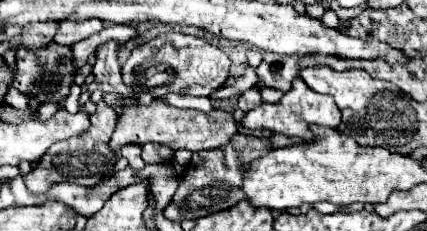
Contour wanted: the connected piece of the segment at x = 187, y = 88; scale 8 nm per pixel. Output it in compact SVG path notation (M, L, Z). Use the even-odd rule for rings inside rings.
M172 32L172 34L162 34L162 36L156 36L140 46L136 46L130 54L130 58L126 60L126 64L122 66L122 76L124 76L124 82L128 86L132 84L138 84L136 78L132 78L130 74L134 74L134 70L138 66L158 66L158 64L164 64L164 66L178 66L182 70L182 78L174 78L172 80L172 92L178 92L178 94L190 94L190 96L210 96L214 90L218 90L220 86L226 84L228 80L228 70L232 66L232 60L230 56L226 56L226 52L218 46L212 46L208 44L206 40L202 38L196 38L196 36L186 36L186 34L178 34L178 32Z

